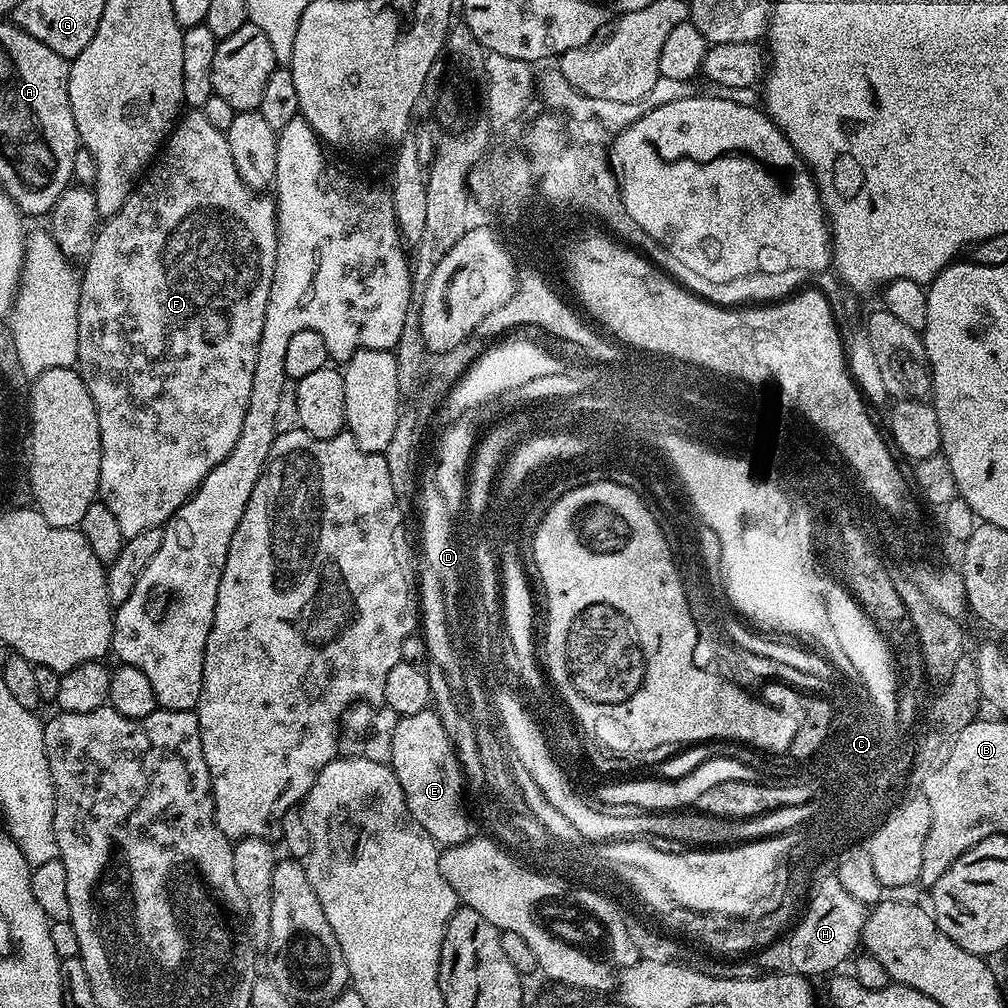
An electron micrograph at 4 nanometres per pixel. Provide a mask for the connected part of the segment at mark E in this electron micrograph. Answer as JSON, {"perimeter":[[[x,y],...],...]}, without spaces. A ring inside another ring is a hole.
{"perimeter":[[[425,710],[418,714],[399,717],[395,721],[396,725],[391,725],[392,745],[390,754],[392,755],[391,770],[398,778],[402,786],[402,794],[406,798],[406,806],[410,814],[430,834],[435,838],[437,845],[451,846],[464,840],[464,817],[459,809],[459,776],[456,772],[456,763],[452,759],[452,751],[456,745],[453,744],[446,732],[446,727],[442,724],[442,718],[436,710]]]}

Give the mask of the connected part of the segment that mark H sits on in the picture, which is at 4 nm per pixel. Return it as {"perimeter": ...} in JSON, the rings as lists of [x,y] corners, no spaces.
{"perimeter":[[[835,874],[821,875],[807,895],[806,907],[795,921],[796,929],[788,940],[791,971],[809,978],[835,973],[839,969],[836,967],[857,951],[855,948],[858,948],[864,935],[865,919],[866,905],[850,895],[842,886],[842,882],[838,882]]]}

